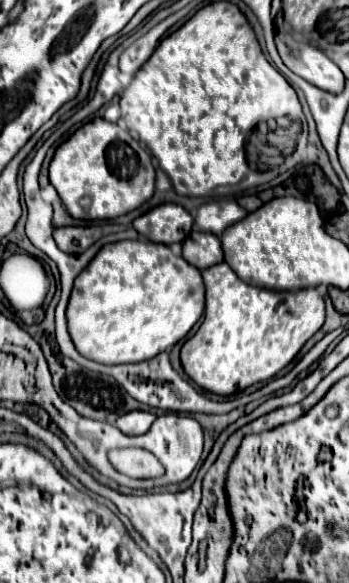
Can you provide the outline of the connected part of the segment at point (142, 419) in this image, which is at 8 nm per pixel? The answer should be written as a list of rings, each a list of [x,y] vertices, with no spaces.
[[[131,411],[115,421],[115,427],[123,431],[125,435],[143,435],[149,431],[151,423],[155,421],[155,415],[149,411]]]

